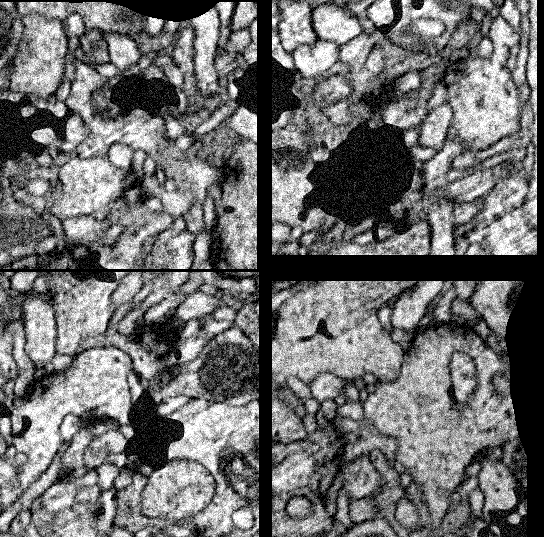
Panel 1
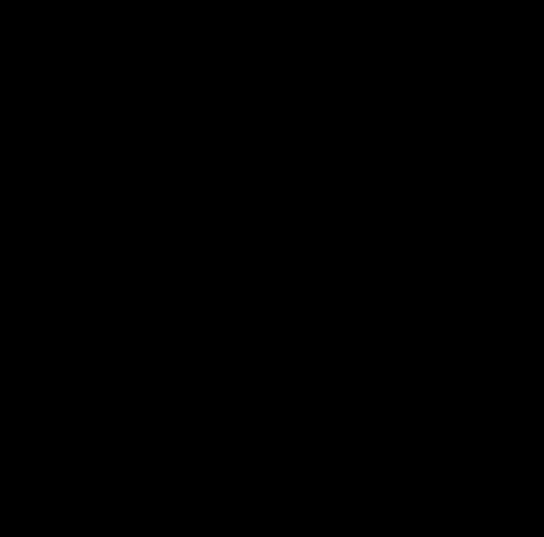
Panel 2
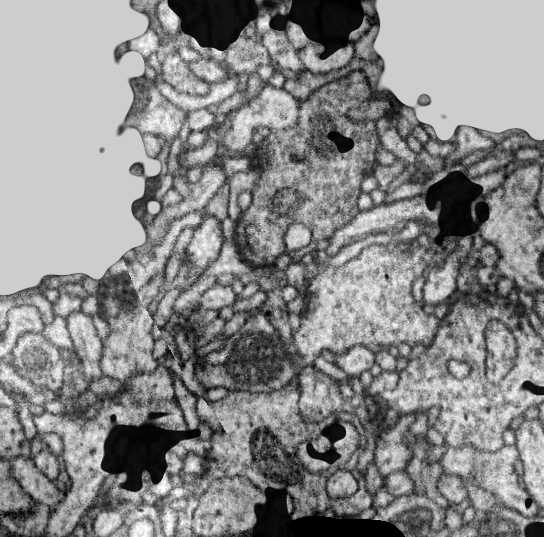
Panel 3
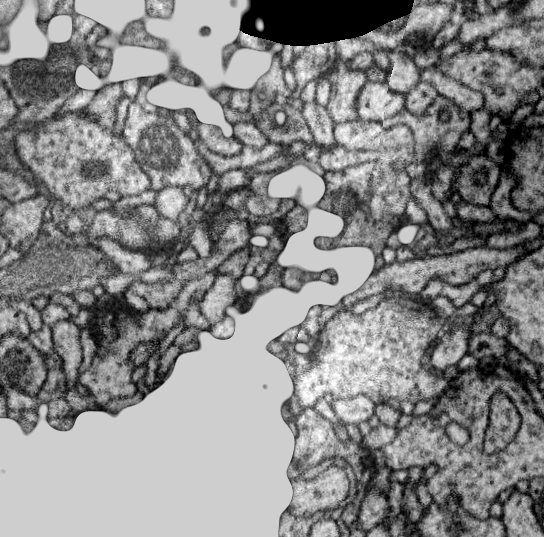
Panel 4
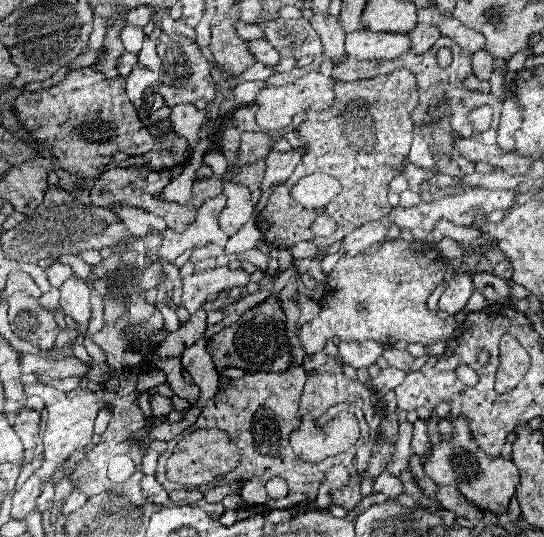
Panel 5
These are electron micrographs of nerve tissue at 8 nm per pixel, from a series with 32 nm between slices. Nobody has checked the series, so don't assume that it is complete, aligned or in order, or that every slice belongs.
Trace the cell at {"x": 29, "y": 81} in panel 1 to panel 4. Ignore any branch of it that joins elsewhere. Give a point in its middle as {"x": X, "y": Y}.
{"x": 104, "y": 107}

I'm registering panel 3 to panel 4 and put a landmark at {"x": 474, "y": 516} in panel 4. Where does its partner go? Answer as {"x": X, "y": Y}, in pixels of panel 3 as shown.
{"x": 487, "y": 447}

